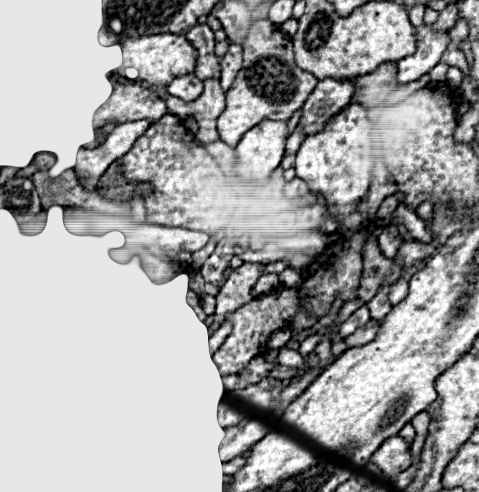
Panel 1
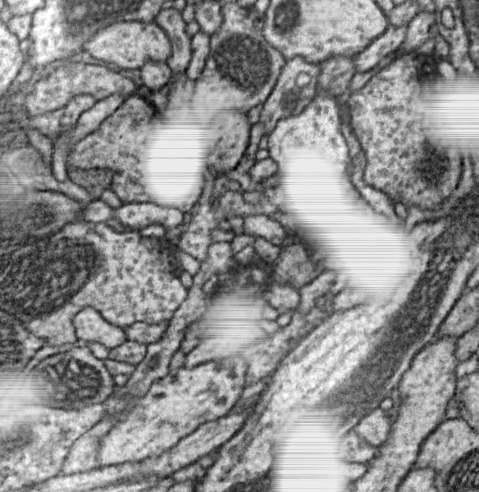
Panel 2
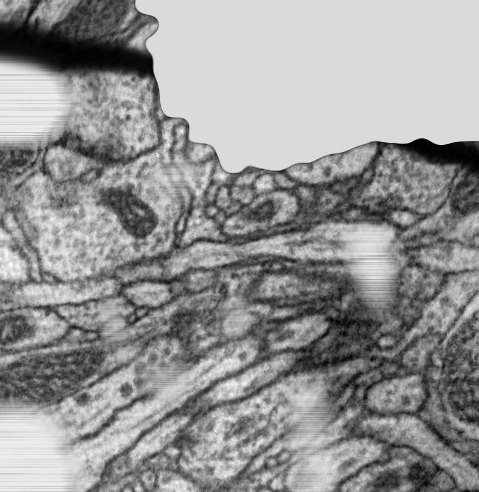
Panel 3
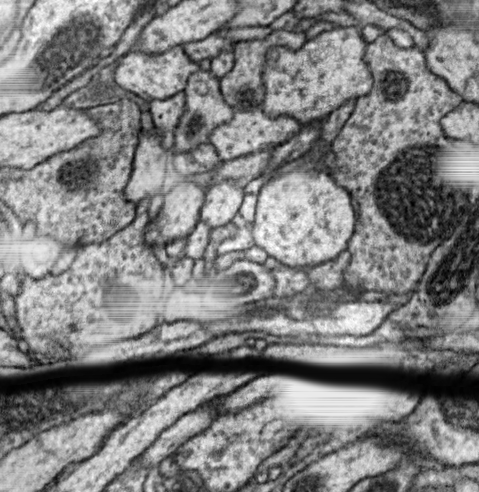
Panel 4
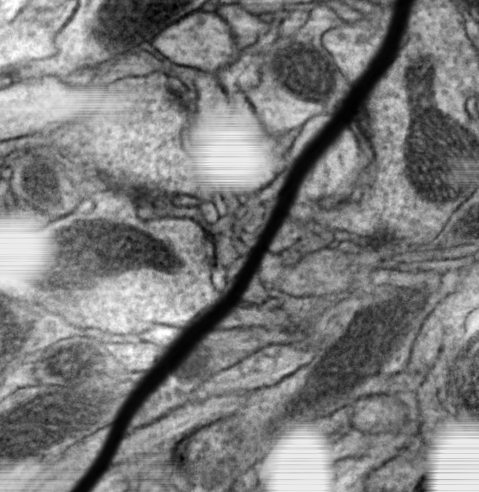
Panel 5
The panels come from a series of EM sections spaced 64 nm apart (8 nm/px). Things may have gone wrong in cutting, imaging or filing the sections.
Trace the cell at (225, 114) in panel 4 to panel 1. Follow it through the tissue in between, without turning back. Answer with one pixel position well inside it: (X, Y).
(230, 11)

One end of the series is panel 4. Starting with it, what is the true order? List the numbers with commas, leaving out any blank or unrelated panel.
4, 3, 5, 2, 1

